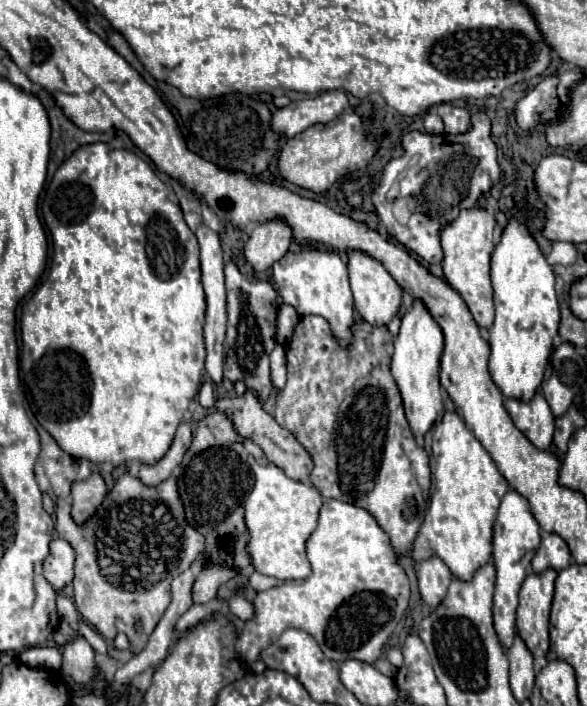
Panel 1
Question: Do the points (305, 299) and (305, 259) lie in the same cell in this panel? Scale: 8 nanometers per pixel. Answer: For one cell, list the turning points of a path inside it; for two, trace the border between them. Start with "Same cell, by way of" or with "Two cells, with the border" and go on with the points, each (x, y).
Same cell, by way of (296, 277)

